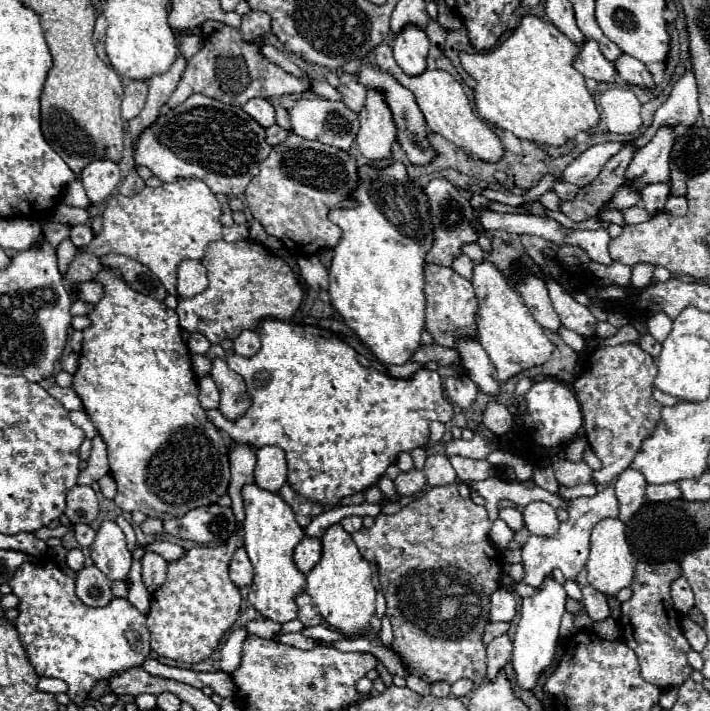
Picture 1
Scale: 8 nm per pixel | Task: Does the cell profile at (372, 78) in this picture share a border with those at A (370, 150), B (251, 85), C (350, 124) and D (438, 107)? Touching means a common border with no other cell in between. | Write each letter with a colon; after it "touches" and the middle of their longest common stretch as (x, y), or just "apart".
A: touches (389, 109)
B: apart
C: apart
D: touches (410, 92)

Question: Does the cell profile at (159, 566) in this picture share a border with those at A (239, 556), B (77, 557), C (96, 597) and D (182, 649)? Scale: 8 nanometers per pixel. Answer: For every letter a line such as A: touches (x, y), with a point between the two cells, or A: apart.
A: apart
B: apart
C: apart
D: touches (164, 581)

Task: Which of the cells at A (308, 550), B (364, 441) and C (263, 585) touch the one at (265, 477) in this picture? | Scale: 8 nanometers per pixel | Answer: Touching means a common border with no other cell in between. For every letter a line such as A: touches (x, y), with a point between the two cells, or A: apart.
A: apart
B: touches (284, 456)
C: touches (264, 488)

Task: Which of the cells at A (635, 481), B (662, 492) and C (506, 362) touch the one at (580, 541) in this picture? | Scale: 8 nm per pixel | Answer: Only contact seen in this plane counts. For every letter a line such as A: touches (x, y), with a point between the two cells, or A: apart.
A: touches (616, 499)
B: apart
C: apart

